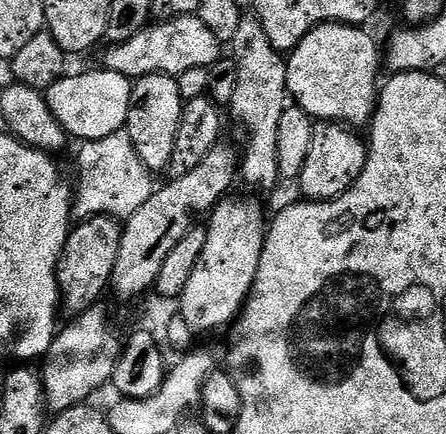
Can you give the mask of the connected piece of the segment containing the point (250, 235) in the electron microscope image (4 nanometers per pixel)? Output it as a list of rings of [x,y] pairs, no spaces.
[[[226,198],[208,213],[207,243],[203,246],[203,255],[191,278],[187,290],[179,297],[181,304],[180,319],[187,322],[190,332],[213,332],[216,328],[225,328],[240,317],[241,309],[253,291],[253,283],[259,270],[259,258],[263,254],[267,216],[253,200],[233,200]]]

